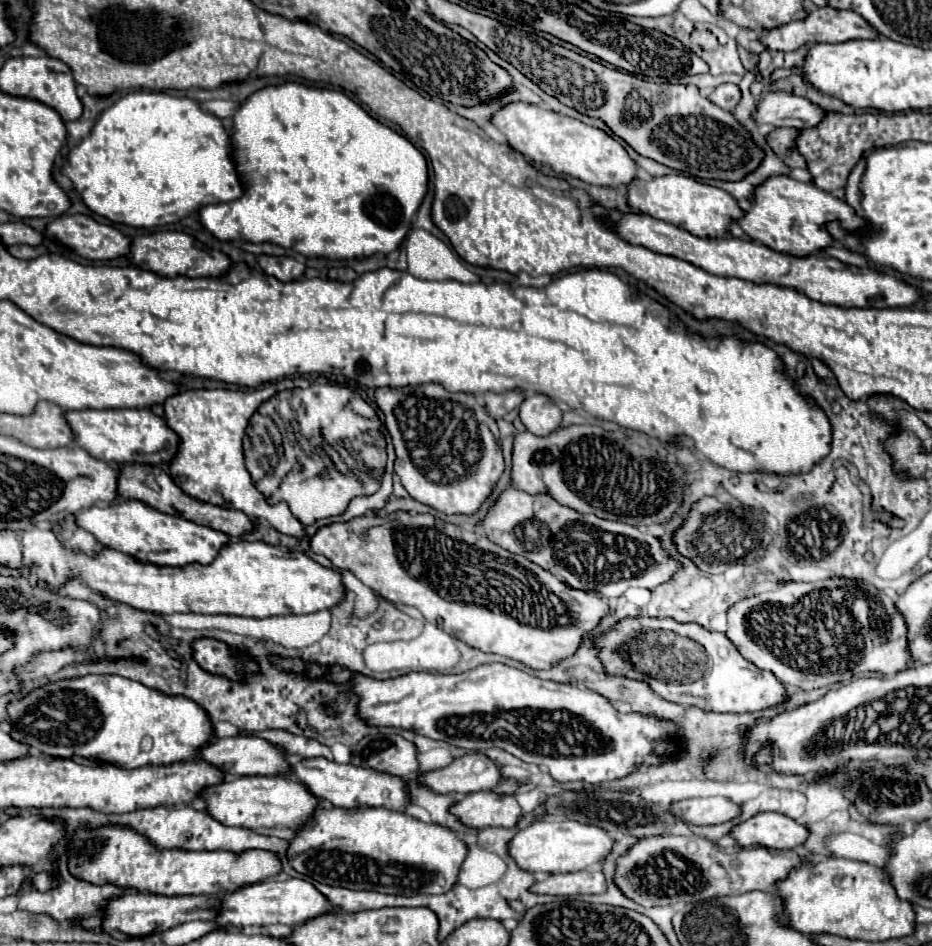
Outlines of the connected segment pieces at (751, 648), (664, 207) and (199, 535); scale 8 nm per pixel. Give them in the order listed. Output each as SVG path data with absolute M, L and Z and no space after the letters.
M819 580L819 582L789 582L773 590L761 592L753 598L741 600L727 612L729 630L727 638L737 650L761 670L769 670L779 682L815 690L831 684L849 682L857 672L877 672L883 676L909 670L915 662L909 654L909 638L905 618L895 602L871 584L855 580Z
M667 174L667 176L657 176L649 182L635 178L627 186L627 204L635 212L649 214L651 218L669 222L681 230L687 230L699 238L709 238L709 236L725 236L727 226L743 216L743 210L737 206L735 198L727 194L721 188L703 184L695 180L693 176L685 174Z
M139 500L113 502L109 506L91 506L77 516L77 524L93 534L103 546L119 550L137 558L139 562L153 562L155 566L189 566L193 562L209 564L229 542L229 536L207 526L199 526L181 516L169 516Z

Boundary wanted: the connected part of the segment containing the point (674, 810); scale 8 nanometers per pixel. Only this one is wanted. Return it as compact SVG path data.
M723 796L713 798L689 798L679 800L669 806L669 812L687 824L695 826L713 826L729 822L739 814L739 806Z

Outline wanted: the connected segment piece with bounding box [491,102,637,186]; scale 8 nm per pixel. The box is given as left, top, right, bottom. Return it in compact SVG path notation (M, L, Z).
M511 102L491 116L491 124L507 138L509 146L525 158L549 164L557 174L569 174L587 184L615 186L629 184L635 178L635 162L625 148L603 130L587 126L575 118L545 110L529 102Z

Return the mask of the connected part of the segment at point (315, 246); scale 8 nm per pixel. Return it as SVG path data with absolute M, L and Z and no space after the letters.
M283 82L283 84L269 84L247 96L233 114L231 130L229 130L229 144L231 144L231 158L235 162L239 180L243 184L243 196L225 202L225 204L209 204L199 210L199 220L205 230L209 230L217 240L233 240L233 228L237 228L237 238L245 242L271 242L283 248L291 248L295 244L295 252L303 256L327 256L327 258L361 258L371 254L389 254L401 246L407 232L411 230L411 218L417 212L425 192L427 192L427 162L425 156L401 134L391 130L389 126L371 118L357 102L353 102L341 90L327 90L327 88L309 88L299 82Z

